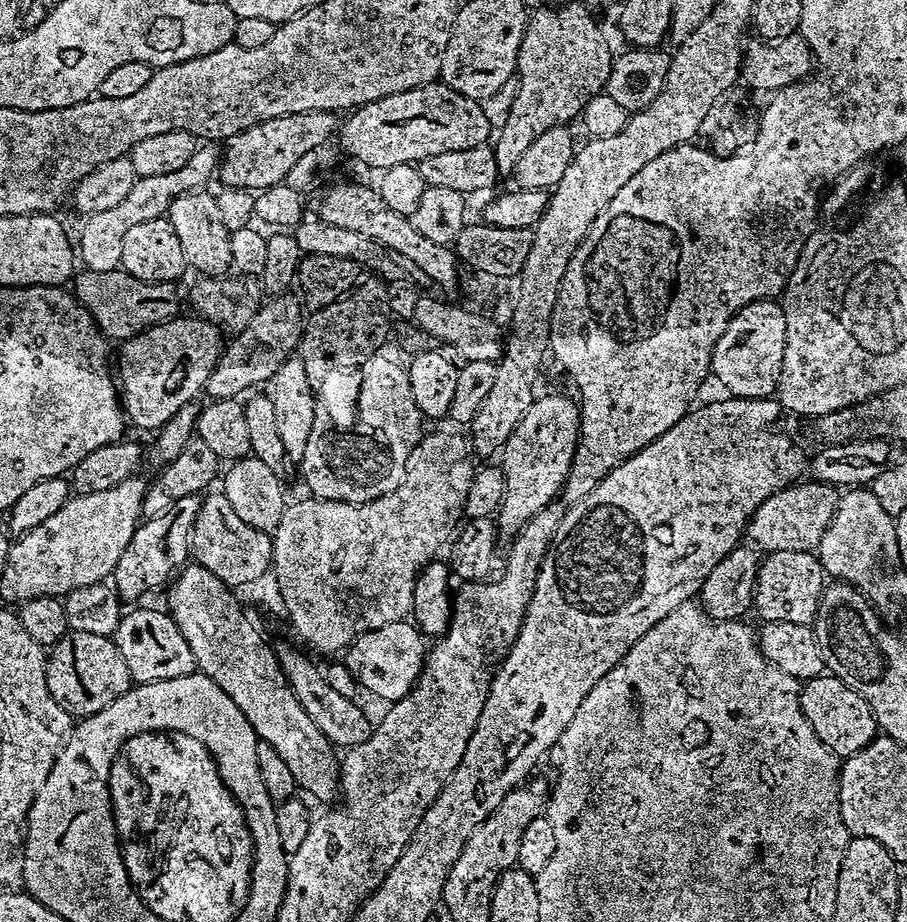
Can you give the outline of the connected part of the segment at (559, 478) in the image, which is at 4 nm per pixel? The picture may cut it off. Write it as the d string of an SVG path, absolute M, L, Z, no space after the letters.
M541 395L526 410L522 422L514 426L502 449L502 467L506 478L506 494L494 521L499 535L511 538L548 504L561 495L572 469L576 445L580 442L580 405L575 399Z

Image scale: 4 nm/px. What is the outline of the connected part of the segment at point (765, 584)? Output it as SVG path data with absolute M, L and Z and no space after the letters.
M778 550L769 552L761 559L756 570L756 590L752 594L754 612L760 615L761 621L781 620L782 622L798 622L811 625L816 617L816 610L820 595L826 587L826 573L820 565L819 559L812 552L799 552L798 550Z

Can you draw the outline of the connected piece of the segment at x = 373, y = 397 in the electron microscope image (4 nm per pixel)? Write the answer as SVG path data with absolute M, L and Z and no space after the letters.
M374 355L363 364L364 376L359 377L358 383L364 387L364 396L360 396L358 403L360 408L364 408L364 420L368 420L368 424L376 424L376 428L384 428L384 432L388 432L388 440L392 440L396 456L409 456L413 446L425 435L426 418L418 410L418 402L414 402L407 367L384 355Z

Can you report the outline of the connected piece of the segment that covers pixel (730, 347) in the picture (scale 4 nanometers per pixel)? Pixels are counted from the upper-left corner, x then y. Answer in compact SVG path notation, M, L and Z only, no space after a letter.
M775 299L755 300L733 316L726 330L718 338L712 351L711 375L725 388L725 393L746 400L763 400L776 392L782 370L782 354L786 346L786 318L783 307Z

